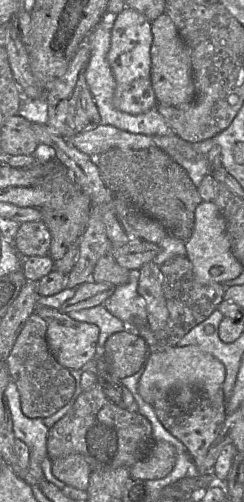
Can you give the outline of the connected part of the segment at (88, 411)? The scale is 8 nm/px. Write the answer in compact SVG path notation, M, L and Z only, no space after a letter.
M97 382L90 389L83 390L74 400L70 410L49 428L47 456L55 460L70 454L80 454L92 471L109 471L120 467L130 468L148 454L154 441L150 421L139 412L130 412L126 408L111 403L105 396L100 383Z

